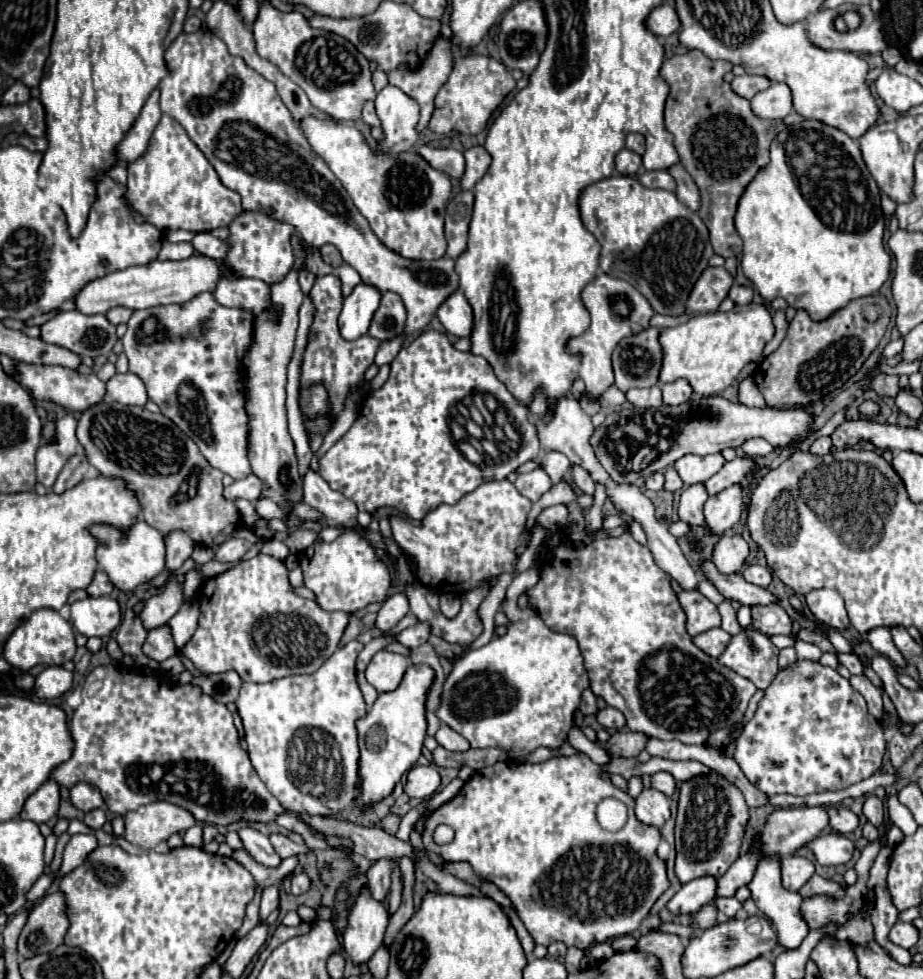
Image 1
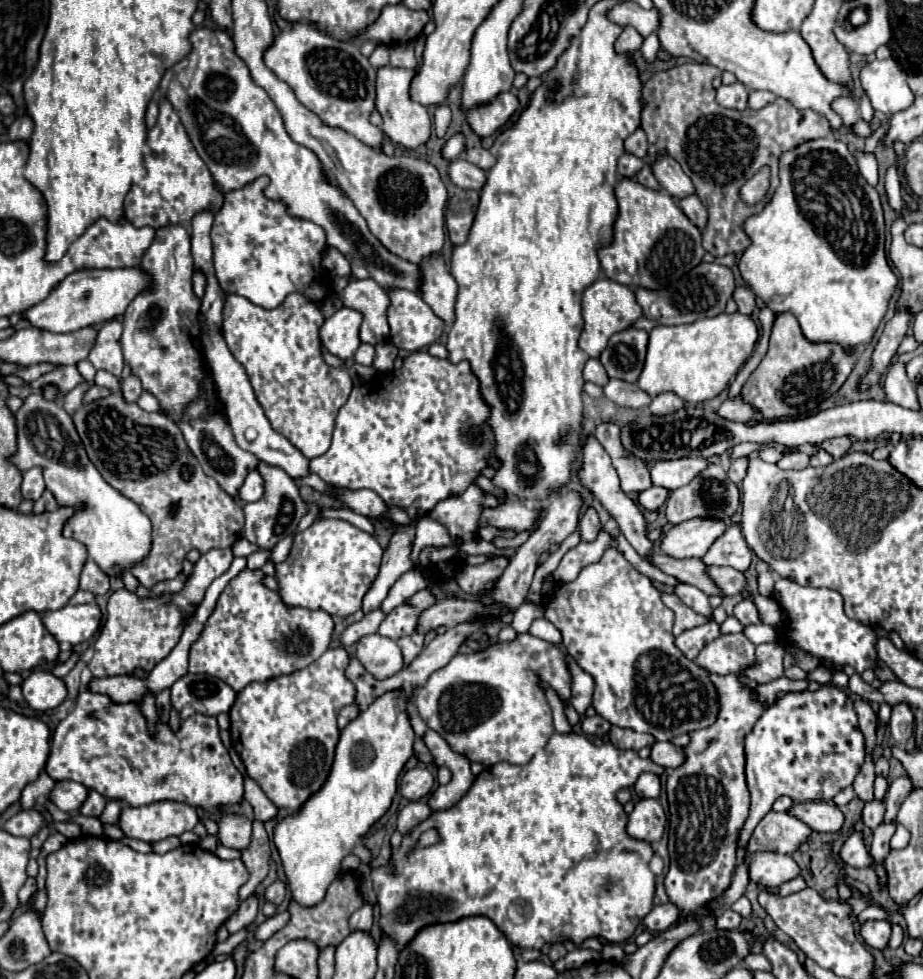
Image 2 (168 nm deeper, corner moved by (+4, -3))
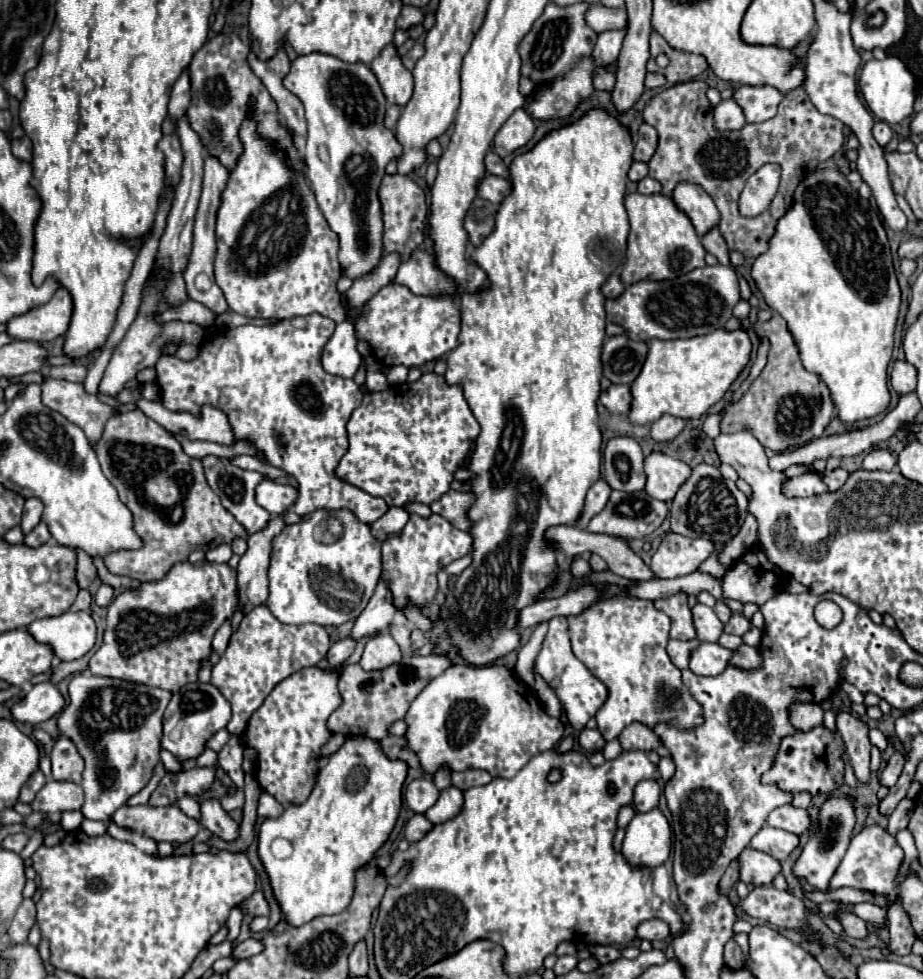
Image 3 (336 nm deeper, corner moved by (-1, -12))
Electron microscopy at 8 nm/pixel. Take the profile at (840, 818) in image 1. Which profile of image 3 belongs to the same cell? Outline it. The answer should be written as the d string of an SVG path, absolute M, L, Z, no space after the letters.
M783 805L783 807L777 807L775 811L771 811L771 815L767 817L767 823L771 827L779 827L779 829L791 831L795 835L801 835L811 829L813 821L805 809L795 809L791 805Z

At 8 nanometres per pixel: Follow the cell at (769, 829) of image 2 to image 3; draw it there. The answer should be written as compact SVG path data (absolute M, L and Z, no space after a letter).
M765 825L751 839L749 847L757 849L757 851L763 851L763 853L769 853L777 861L785 861L791 855L791 851L799 847L799 837L795 833L789 833L789 831Z

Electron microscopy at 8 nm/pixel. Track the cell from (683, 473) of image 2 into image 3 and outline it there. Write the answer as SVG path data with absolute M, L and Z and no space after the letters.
M651 453L645 457L645 473L645 493L649 493L653 499L671 501L679 487L691 477L691 467L669 455Z

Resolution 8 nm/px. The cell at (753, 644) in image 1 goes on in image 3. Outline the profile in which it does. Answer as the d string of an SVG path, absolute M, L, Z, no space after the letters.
M701 643L693 653L689 661L689 669L695 675L721 675L729 663L731 663L733 651L727 651L725 647L719 647L719 643Z

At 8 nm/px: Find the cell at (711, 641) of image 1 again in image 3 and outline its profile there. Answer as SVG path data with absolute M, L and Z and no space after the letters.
M671 639L669 645L667 645L667 653L669 653L675 667L687 669L689 659L691 659L691 651L695 647L699 647L699 645L701 645L699 639L691 639L691 641L675 641L675 639Z

